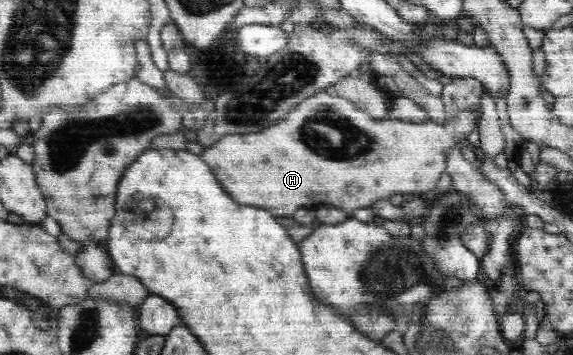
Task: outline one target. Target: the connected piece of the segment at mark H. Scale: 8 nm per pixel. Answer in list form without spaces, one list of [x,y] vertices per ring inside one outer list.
[[[324,89],[323,91],[317,92],[317,94],[313,94],[313,96],[305,98],[303,102],[297,104],[297,106],[287,114],[286,118],[278,121],[269,129],[265,129],[261,133],[223,136],[221,140],[209,146],[209,150],[205,147],[200,158],[204,164],[211,167],[211,171],[215,174],[217,181],[221,183],[221,187],[239,204],[261,207],[276,217],[285,217],[292,216],[295,210],[299,210],[301,206],[307,208],[307,206],[313,206],[319,204],[319,202],[323,202],[323,205],[336,206],[351,216],[352,212],[355,212],[357,208],[369,207],[371,203],[377,203],[378,200],[389,200],[394,194],[403,195],[405,193],[413,193],[414,196],[419,196],[429,192],[429,190],[435,189],[435,185],[439,182],[441,174],[446,172],[447,150],[449,150],[449,148],[458,148],[463,138],[468,138],[469,134],[474,130],[478,131],[480,120],[480,116],[474,114],[473,111],[465,111],[463,114],[449,117],[447,124],[403,122],[403,120],[394,119],[379,120],[366,114],[361,107],[353,104],[350,100],[333,94],[330,89]]]

